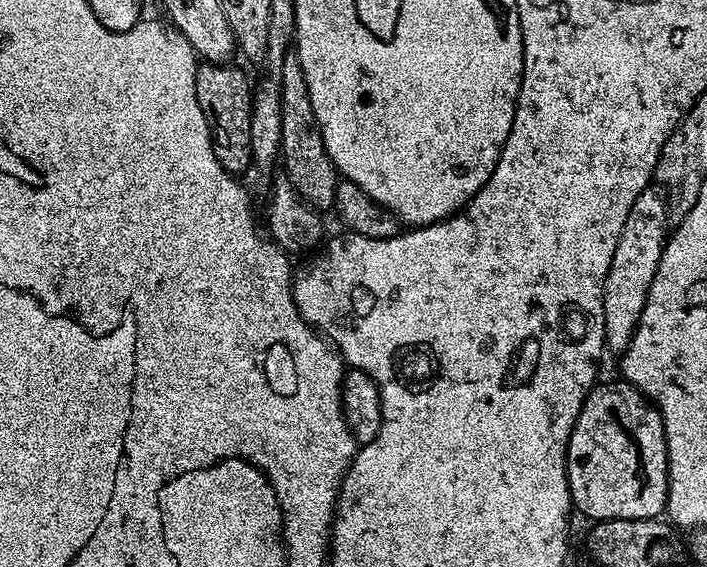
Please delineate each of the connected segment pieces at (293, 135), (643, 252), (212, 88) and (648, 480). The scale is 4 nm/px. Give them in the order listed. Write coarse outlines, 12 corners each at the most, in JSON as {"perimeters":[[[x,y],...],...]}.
{"perimeters":[[[285,56],[283,175],[309,207],[331,209],[338,173],[326,154],[300,59]],[[649,186],[630,206],[604,283],[604,343],[630,346],[670,213]],[[201,63],[196,97],[218,162],[252,164],[250,80]],[[597,383],[568,439],[572,507],[654,520],[668,507],[656,405]]]}

